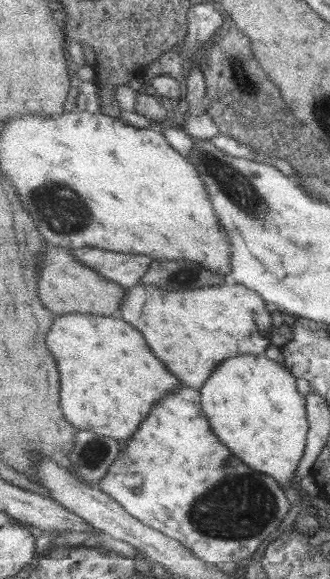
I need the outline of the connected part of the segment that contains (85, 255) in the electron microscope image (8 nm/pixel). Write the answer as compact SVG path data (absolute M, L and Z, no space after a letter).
M79 248L70 251L85 266L99 272L106 279L133 288L149 273L155 259L133 253L119 253L101 248Z

